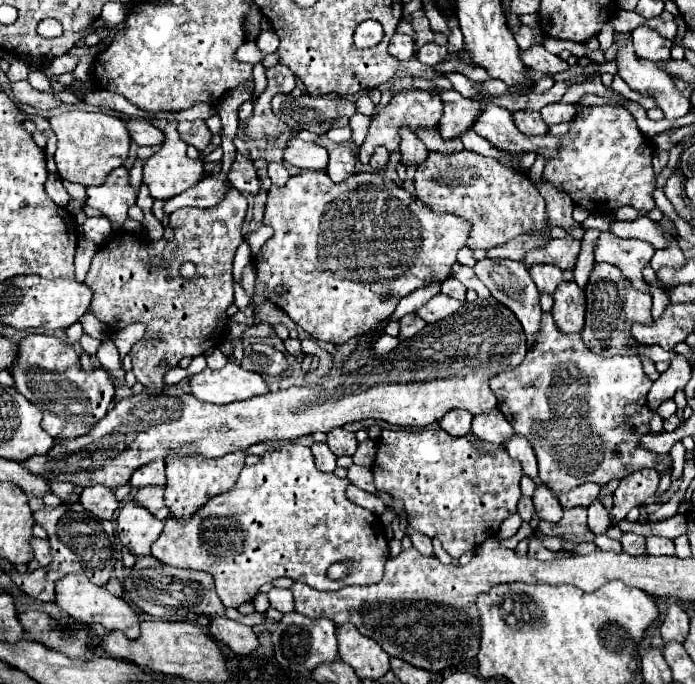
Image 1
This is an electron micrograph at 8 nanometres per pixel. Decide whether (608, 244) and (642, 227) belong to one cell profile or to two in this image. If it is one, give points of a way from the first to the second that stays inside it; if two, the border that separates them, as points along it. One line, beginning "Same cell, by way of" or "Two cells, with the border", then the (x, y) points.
Two cells, with the border (609, 230), (614, 235), (617, 235), (621, 238), (636, 238), (647, 241), (648, 243), (651, 243), (655, 247), (655, 249)

